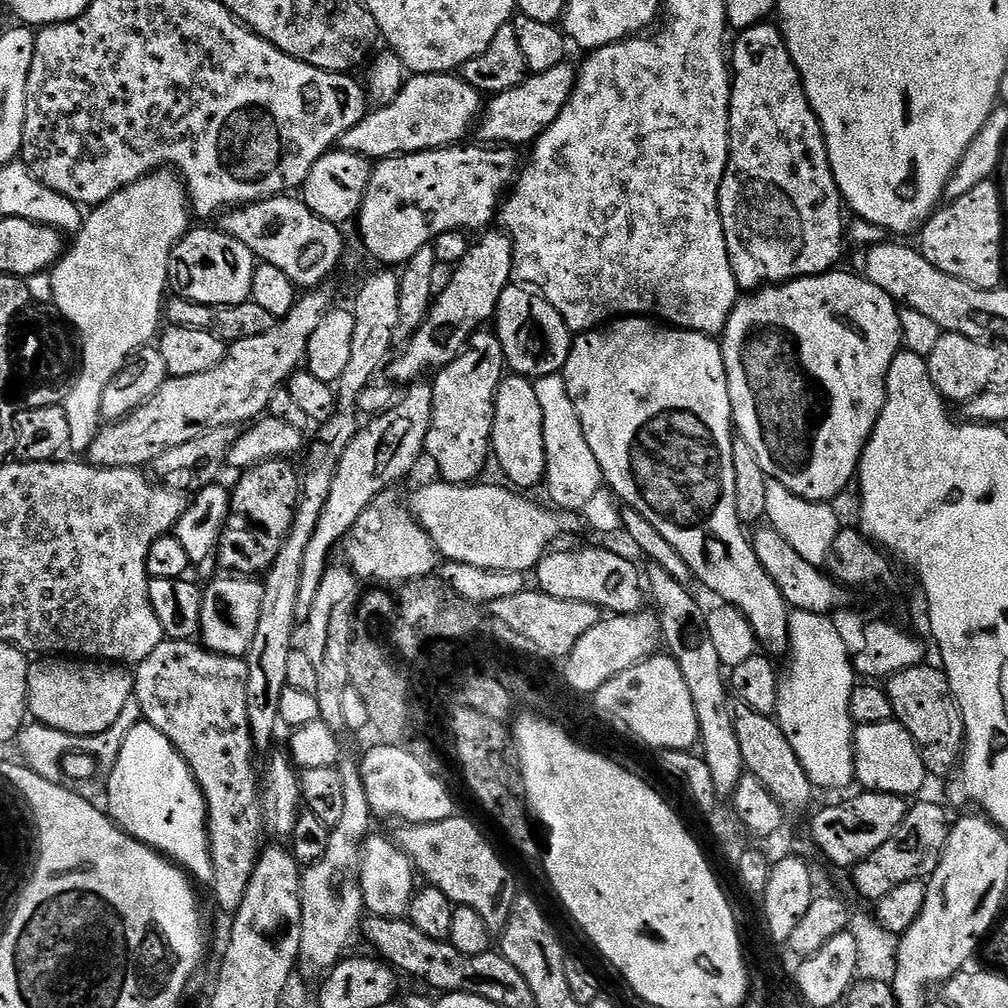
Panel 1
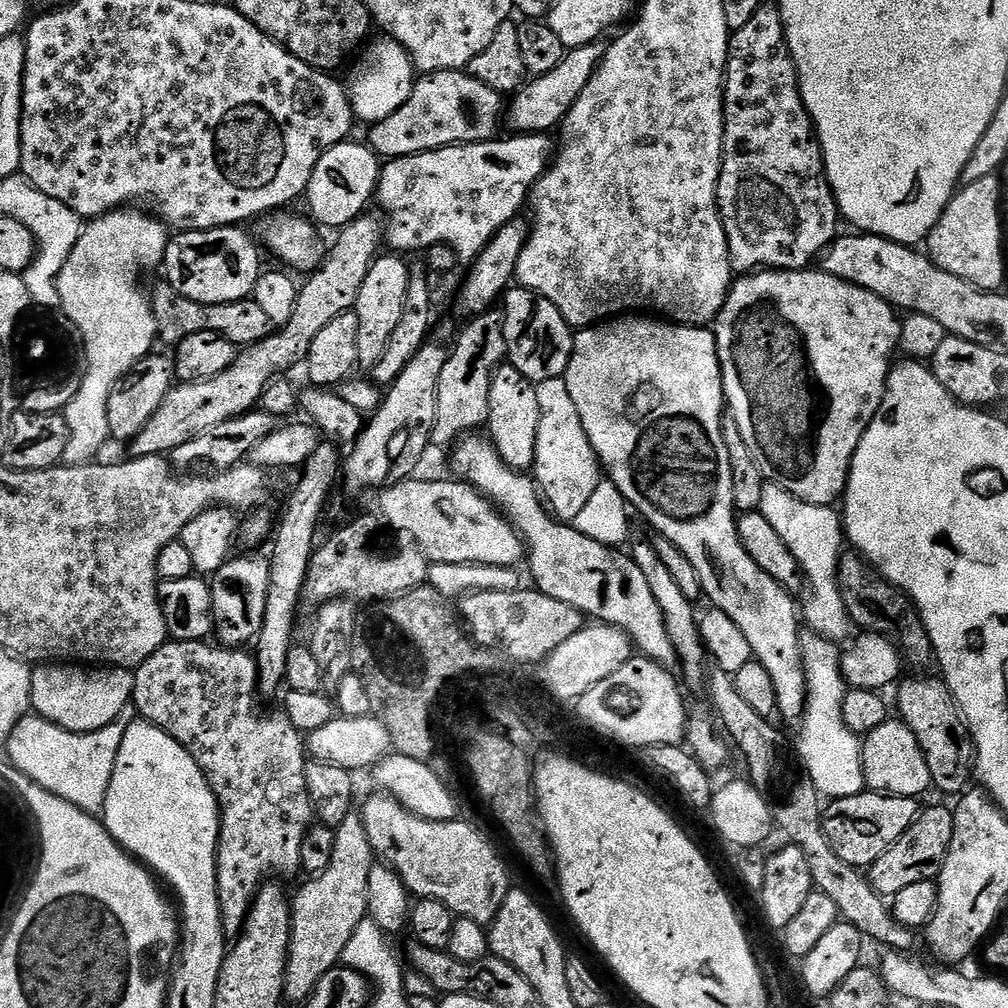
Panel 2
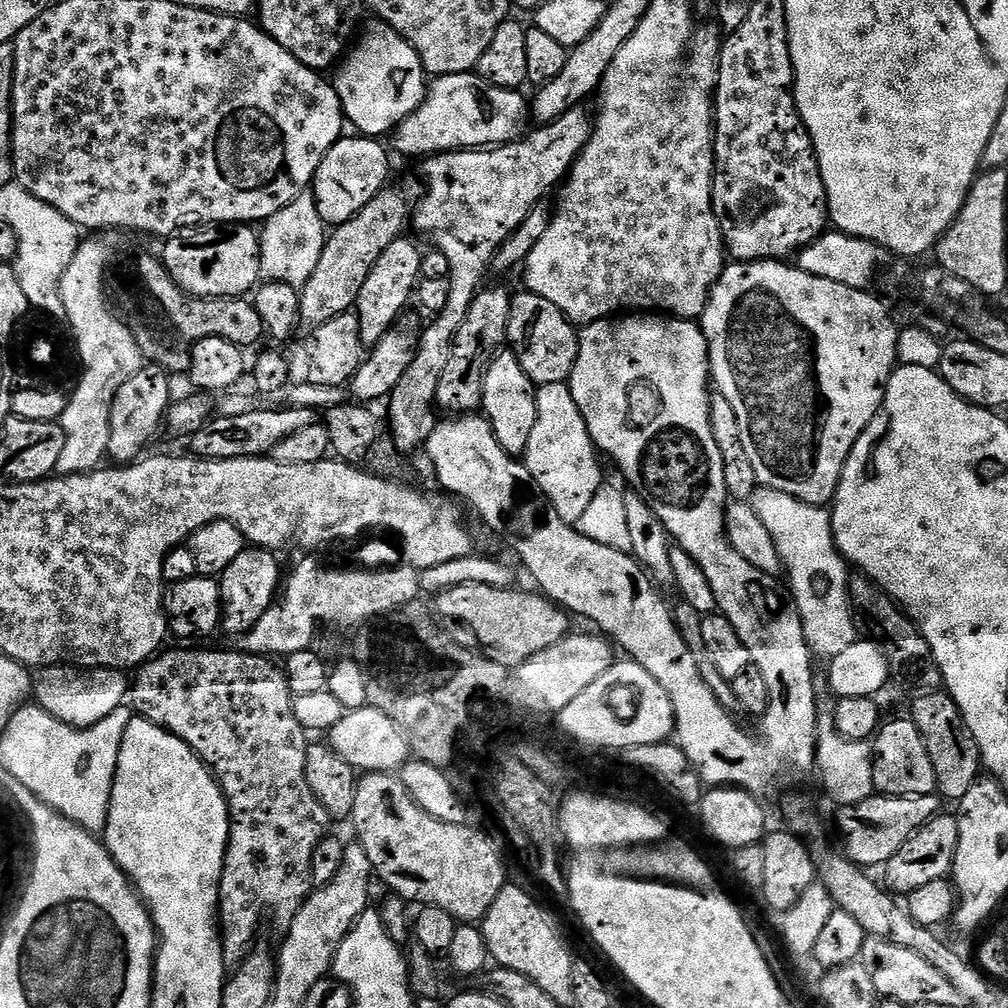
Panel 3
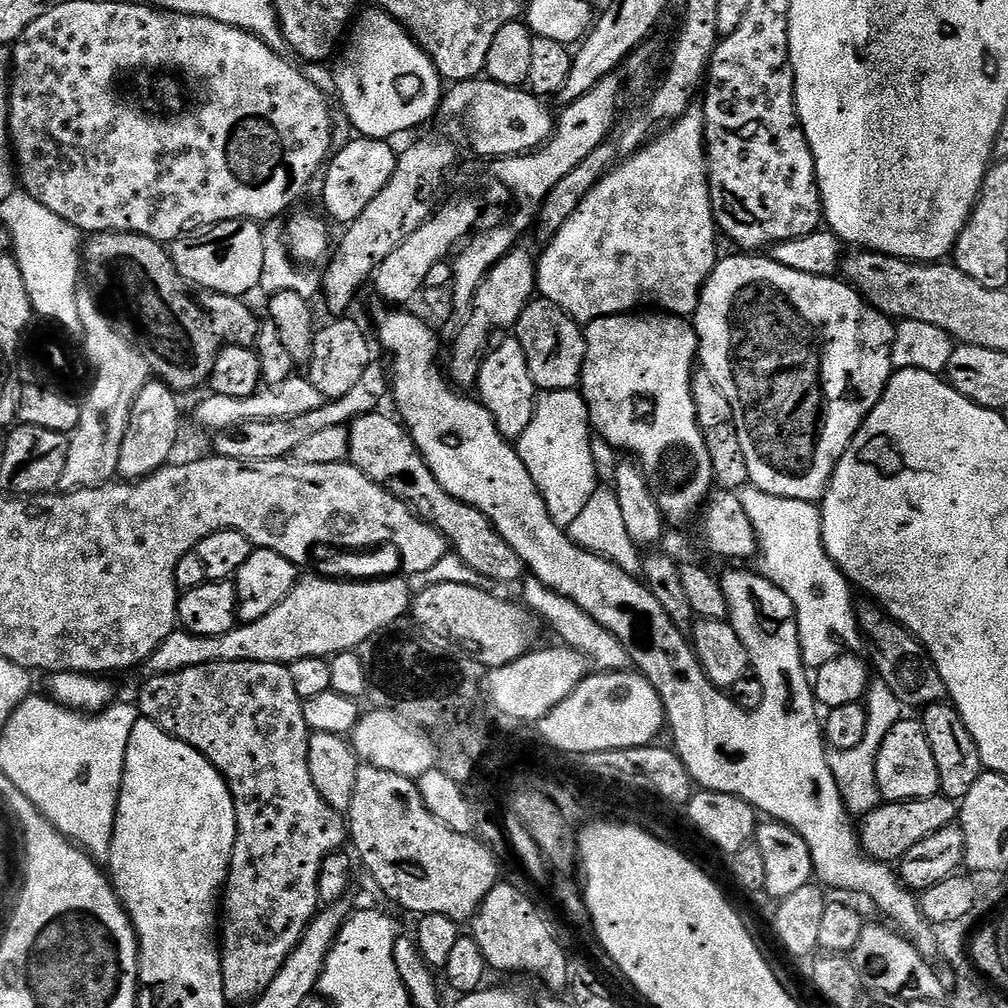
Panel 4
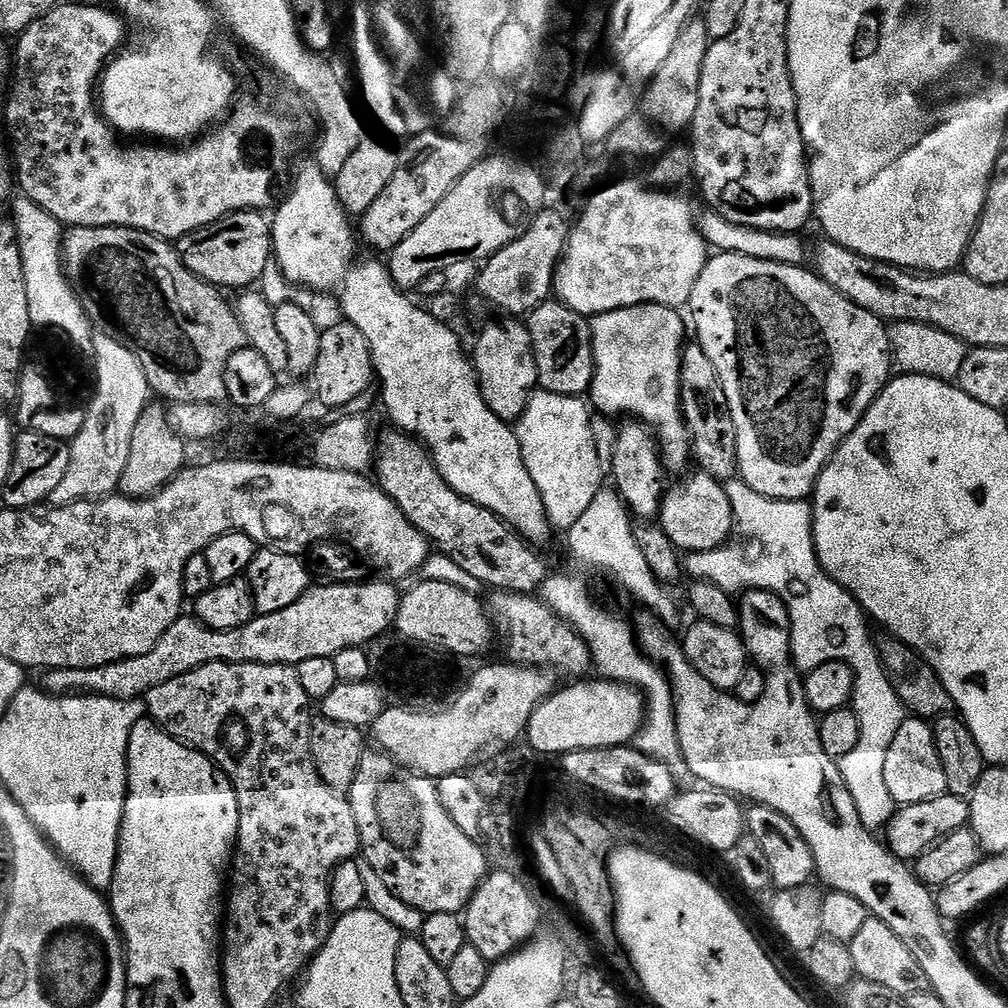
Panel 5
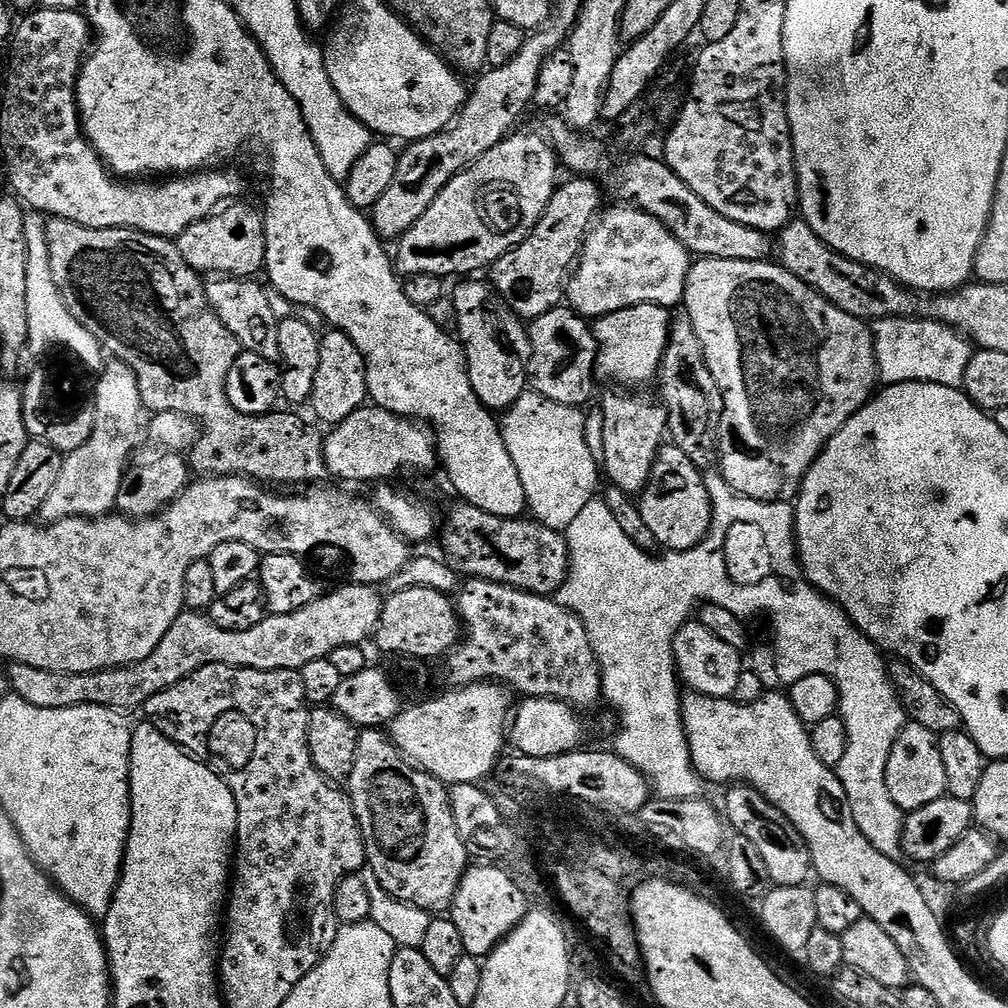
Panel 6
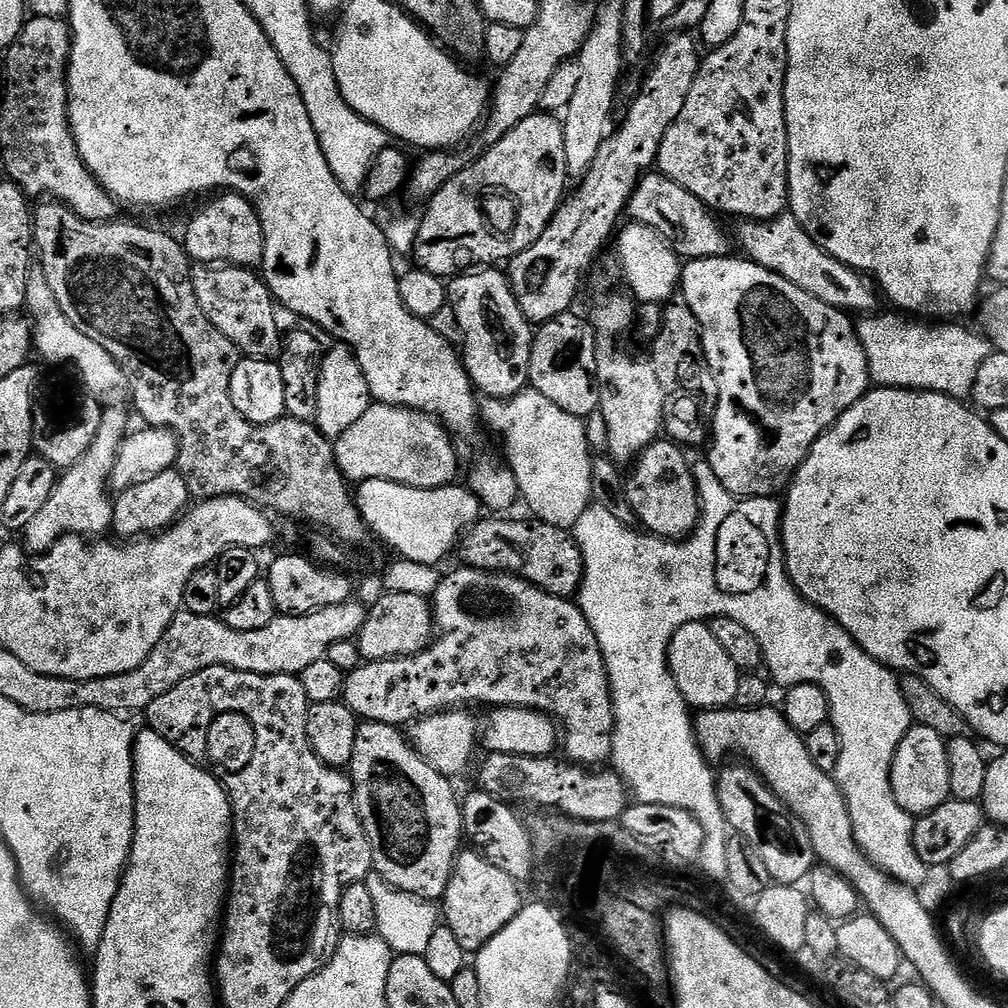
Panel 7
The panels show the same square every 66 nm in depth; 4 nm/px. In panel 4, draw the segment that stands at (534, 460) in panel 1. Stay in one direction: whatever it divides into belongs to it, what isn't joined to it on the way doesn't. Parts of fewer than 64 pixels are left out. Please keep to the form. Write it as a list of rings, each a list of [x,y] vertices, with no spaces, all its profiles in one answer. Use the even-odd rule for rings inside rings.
[[[508,338],[508,340],[502,341],[497,348],[495,345],[495,347],[489,351],[488,355],[485,356],[482,366],[480,367],[480,377],[476,379],[476,388],[478,389],[478,399],[480,403],[490,410],[490,414],[494,418],[498,430],[508,441],[516,442],[534,418],[538,389],[534,378],[530,378],[530,366],[528,365],[526,354],[515,338]]]

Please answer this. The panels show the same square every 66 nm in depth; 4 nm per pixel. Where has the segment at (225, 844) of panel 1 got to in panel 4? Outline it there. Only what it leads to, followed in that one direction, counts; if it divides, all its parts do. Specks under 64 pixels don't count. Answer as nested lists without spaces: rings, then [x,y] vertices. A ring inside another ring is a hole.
[[[239,660],[238,662],[206,662],[202,666],[190,666],[177,672],[158,672],[147,677],[149,680],[140,688],[140,700],[138,699],[138,711],[145,720],[154,722],[166,734],[186,742],[194,750],[198,750],[210,761],[222,774],[222,778],[228,784],[230,794],[234,798],[234,810],[236,811],[236,841],[232,851],[232,861],[228,867],[228,882],[222,889],[222,935],[220,942],[220,965],[222,966],[222,978],[224,979],[224,993],[229,1005],[244,1004],[255,1001],[257,996],[263,994],[274,982],[278,970],[290,958],[290,954],[298,946],[298,942],[304,936],[309,922],[316,916],[321,907],[318,894],[318,874],[322,870],[322,862],[330,854],[341,851],[349,839],[348,825],[341,813],[328,805],[318,794],[314,786],[314,778],[310,778],[310,762],[306,762],[306,750],[308,749],[308,737],[310,730],[306,726],[304,717],[304,701],[301,700],[298,690],[294,690],[294,682],[290,678],[290,670],[286,664],[274,662],[254,662],[253,660]]]

